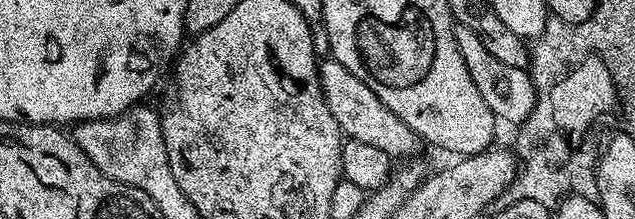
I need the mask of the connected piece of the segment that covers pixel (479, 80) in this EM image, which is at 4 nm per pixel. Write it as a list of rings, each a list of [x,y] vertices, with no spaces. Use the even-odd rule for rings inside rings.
[[[455,24],[455,41],[457,50],[461,50],[461,58],[465,58],[469,78],[473,78],[473,86],[477,86],[481,98],[485,98],[485,106],[489,106],[491,113],[500,121],[508,120],[514,126],[522,125],[533,114],[535,106],[535,88],[530,71],[508,66],[498,58],[493,58],[493,54],[485,50],[485,42],[481,42],[475,31],[464,24]]]

